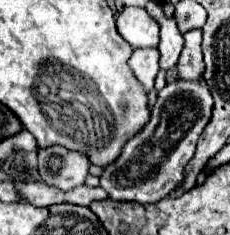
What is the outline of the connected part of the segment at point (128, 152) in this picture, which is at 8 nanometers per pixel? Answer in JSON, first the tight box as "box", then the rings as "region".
{"box":[101,80,213,204],"region":[[[175,80],[169,82],[159,94],[151,110],[149,124],[123,146],[119,158],[109,164],[101,174],[101,186],[113,200],[131,200],[153,204],[171,194],[183,180],[185,164],[195,154],[195,144],[211,118],[213,98],[209,96],[205,80],[201,84]]]}

